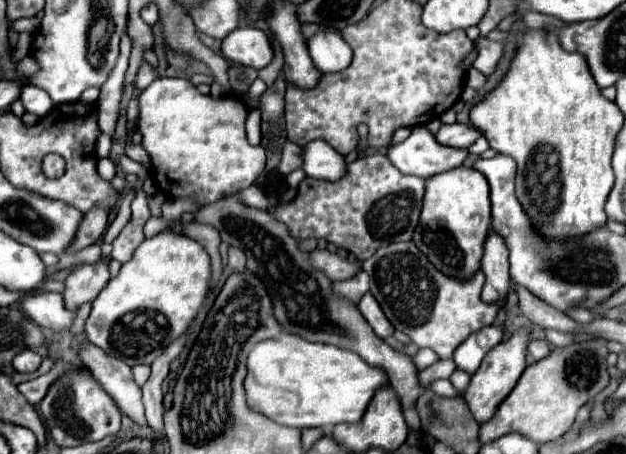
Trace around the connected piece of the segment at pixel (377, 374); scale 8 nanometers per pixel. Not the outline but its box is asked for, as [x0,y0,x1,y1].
[245,333,387,427]

